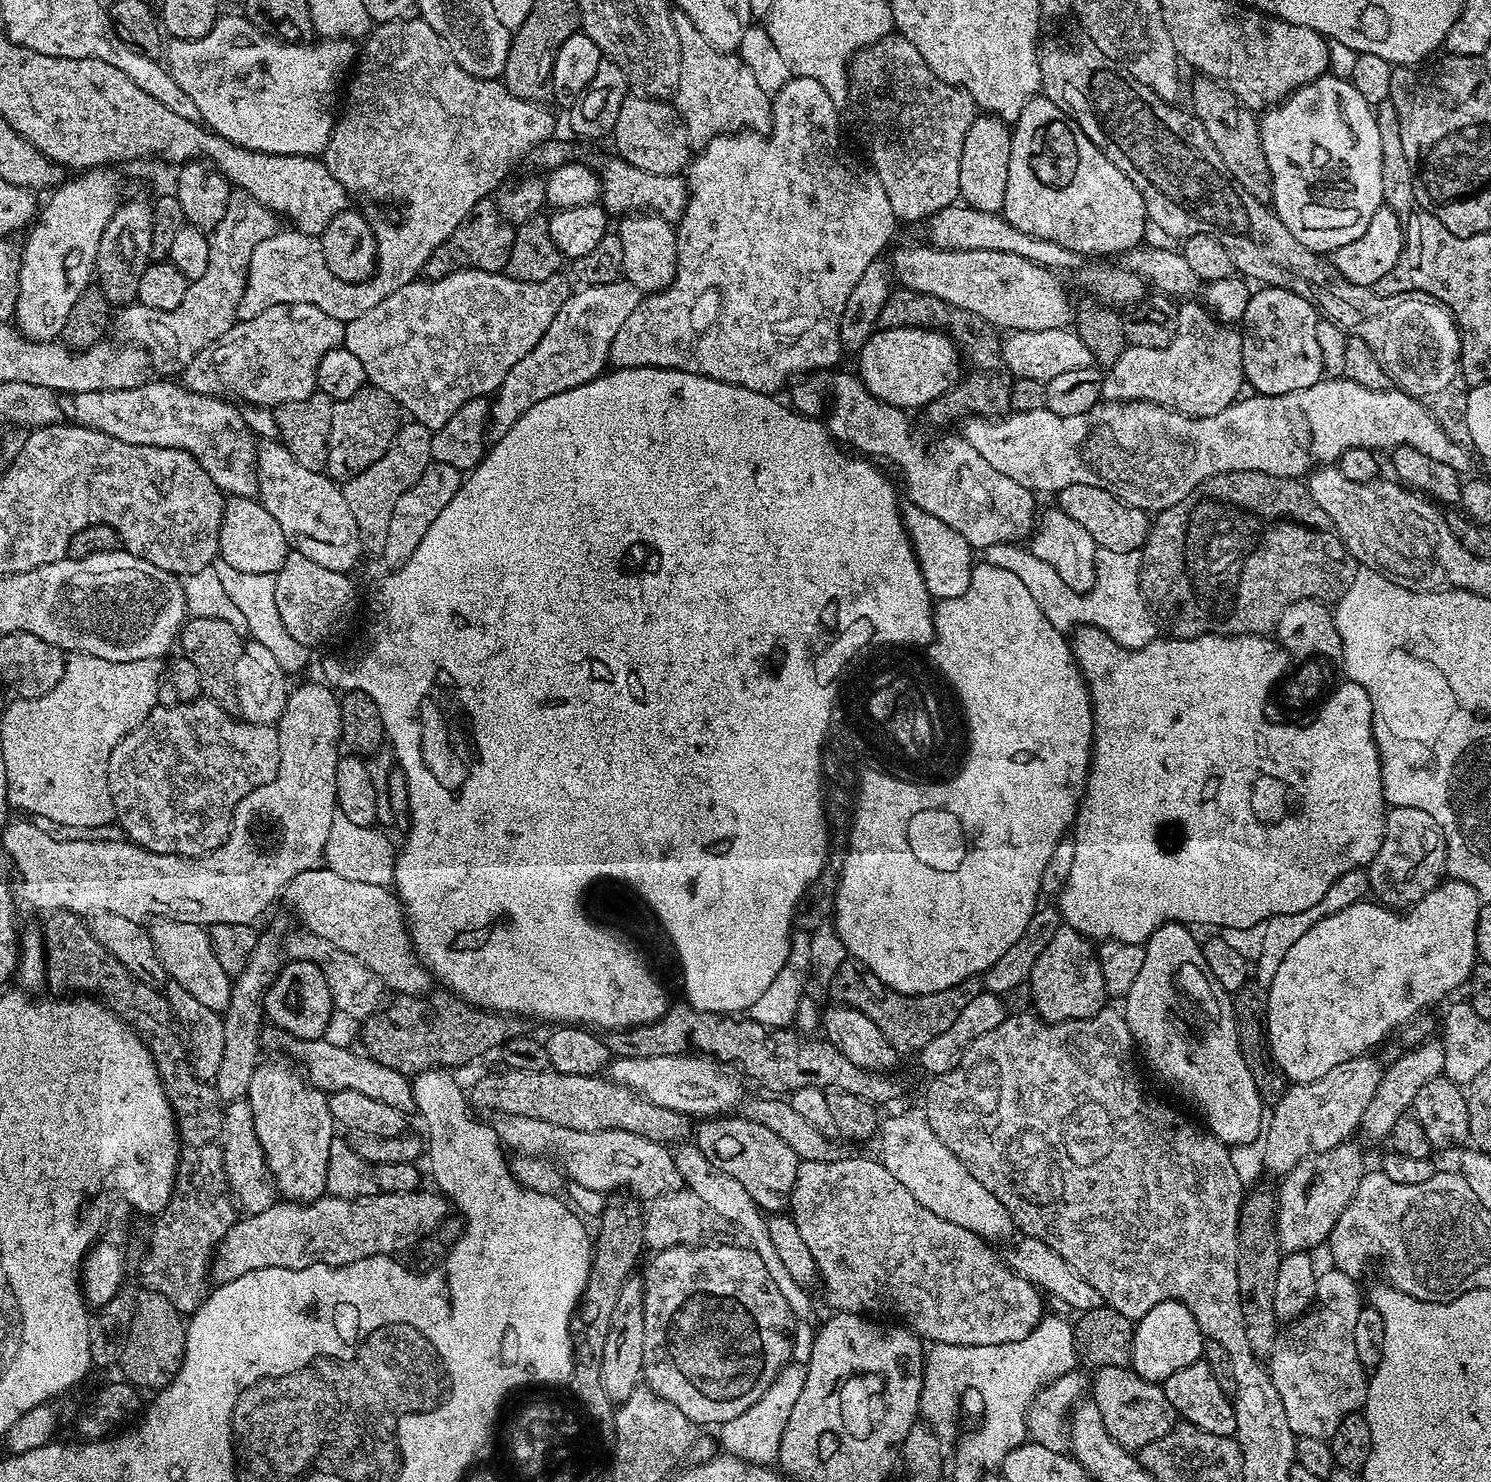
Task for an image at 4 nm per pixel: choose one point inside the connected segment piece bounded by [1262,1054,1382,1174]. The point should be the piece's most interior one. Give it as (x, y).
(1313, 1117)

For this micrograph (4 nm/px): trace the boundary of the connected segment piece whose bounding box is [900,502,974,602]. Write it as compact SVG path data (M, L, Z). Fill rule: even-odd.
M911 502L901 503L900 517L912 543L922 582L926 582L926 590L932 595L933 601L958 598L958 594L963 594L966 590L968 578L974 567L974 550L966 542L966 538L962 538L958 530L950 530L946 522L938 522L934 514L926 514Z

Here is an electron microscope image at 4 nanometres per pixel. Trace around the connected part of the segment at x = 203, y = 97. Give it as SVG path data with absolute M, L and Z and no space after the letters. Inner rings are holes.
M224 14L216 21L210 34L202 38L169 39L166 44L166 67L174 82L178 82L194 106L198 106L200 120L231 144L251 152L275 156L316 158L323 153L334 123L333 113L328 113L328 92L332 96L339 92L341 95L342 85L354 64L352 48L353 41L347 38L324 38L310 44L281 44L279 40L259 32L243 14Z

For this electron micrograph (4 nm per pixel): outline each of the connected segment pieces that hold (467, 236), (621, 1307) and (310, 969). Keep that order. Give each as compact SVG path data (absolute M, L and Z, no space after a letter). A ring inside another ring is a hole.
M495 199L479 200L474 210L470 210L470 214L466 214L466 218L458 222L458 230L454 230L454 234L450 234L450 238L446 238L446 242L442 242L442 246L438 246L434 254L430 254L423 275L429 280L440 280L444 276L461 272L464 268L504 272L508 267L510 246L514 246L515 237L514 225L506 222L502 214L498 214Z
M633 1274L618 1293L618 1302L614 1314L610 1317L610 1335L602 1353L602 1386L613 1402L630 1398L630 1394L641 1383L644 1374L644 1351L646 1350L646 1306L644 1305L644 1282L639 1275Z
M288 960L269 986L264 999L267 1023L299 1040L321 1039L332 1011L332 995L324 972L314 962L305 960Z

